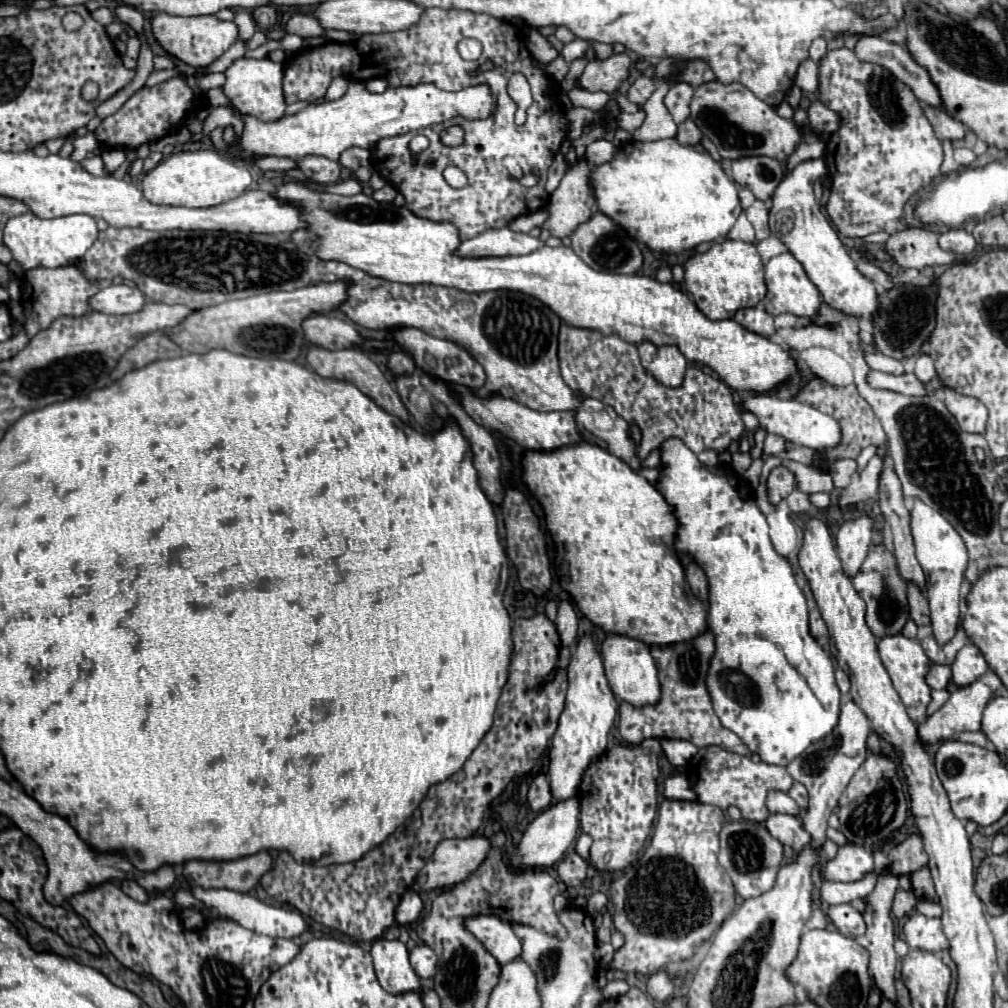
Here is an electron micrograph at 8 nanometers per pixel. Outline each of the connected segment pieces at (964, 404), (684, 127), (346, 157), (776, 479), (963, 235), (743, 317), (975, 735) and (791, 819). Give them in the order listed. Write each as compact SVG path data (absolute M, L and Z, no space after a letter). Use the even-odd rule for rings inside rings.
M946 388L944 390L944 404L964 432L982 434L986 430L988 410L978 398L964 396L964 394L954 392L952 388Z
M686 120L678 126L678 134L676 134L676 140L682 142L682 144L690 144L690 146L698 146L700 140L702 140L702 132L700 128L692 122L692 120Z
M350 148L340 156L340 164L352 170L356 170L358 166L370 166L370 152L364 148Z
M778 466L770 472L766 486L768 486L766 488L768 490L768 502L776 506L780 500L784 500L794 490L794 476L788 468Z
M964 228L944 232L944 234L938 238L938 244L940 244L942 250L954 252L954 254L958 254L958 256L970 254L970 252L976 248L974 236L972 236L968 230L964 230Z
M760 302L758 306L754 308L746 308L746 310L738 310L734 320L744 326L746 330L754 332L754 334L760 334L764 338L770 338L776 328L774 328L774 318L764 310L764 304Z
M963 732L959 737L960 741L963 742L972 742L972 744L976 744L976 746L984 746L984 748L990 748L990 744L988 744L988 739L982 732Z
M770 814L764 822L768 832L782 844L792 846L796 852L810 842L810 836L802 830L802 824L796 816L790 814Z

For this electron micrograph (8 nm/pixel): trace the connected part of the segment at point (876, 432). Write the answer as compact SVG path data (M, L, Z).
M810 378L808 384L794 396L794 400L810 404L816 410L820 410L820 412L836 418L838 424L840 424L840 428L842 428L842 440L840 440L840 444L834 446L834 448L818 450L816 460L826 458L826 462L836 462L836 460L844 460L844 458L856 458L856 454L860 450L864 450L866 446L876 446L876 454L882 460L886 460L886 456L888 456L888 440L886 440L884 430L882 430L882 424L880 424L880 420L876 420L870 404L858 394L858 390L856 390L854 384L850 384L850 386L834 386L834 384L828 384L822 378Z

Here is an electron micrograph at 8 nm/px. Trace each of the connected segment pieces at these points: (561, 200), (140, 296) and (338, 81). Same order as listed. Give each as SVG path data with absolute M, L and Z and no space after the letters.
M580 160L566 172L560 186L548 196L546 208L550 218L542 224L542 228L550 230L552 236L566 238L576 230L576 226L592 218L596 198L590 188L590 172L592 168Z
M126 284L108 286L102 292L98 292L90 300L92 308L102 314L134 314L140 312L146 304L144 292L138 288L130 288Z
M334 78L326 96L324 96L324 100L338 100L340 96L346 94L346 90L348 90L348 80L346 78Z

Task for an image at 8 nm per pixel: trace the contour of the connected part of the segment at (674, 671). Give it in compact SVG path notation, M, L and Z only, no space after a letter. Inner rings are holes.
M706 630L688 642L678 642L668 646L650 646L650 652L652 656L664 654L664 656L656 656L656 666L658 670L662 670L658 676L660 688L662 688L660 702L640 706L640 708L628 702L620 702L620 708L618 708L620 736L628 744L640 744L646 738L674 738L674 740L688 740L698 748L720 746L724 750L750 756L750 750L744 746L744 742L732 730L724 728L712 710L712 702L706 690L706 672L708 672L710 658L714 654L712 632ZM666 654L670 654L670 660L666 660Z

